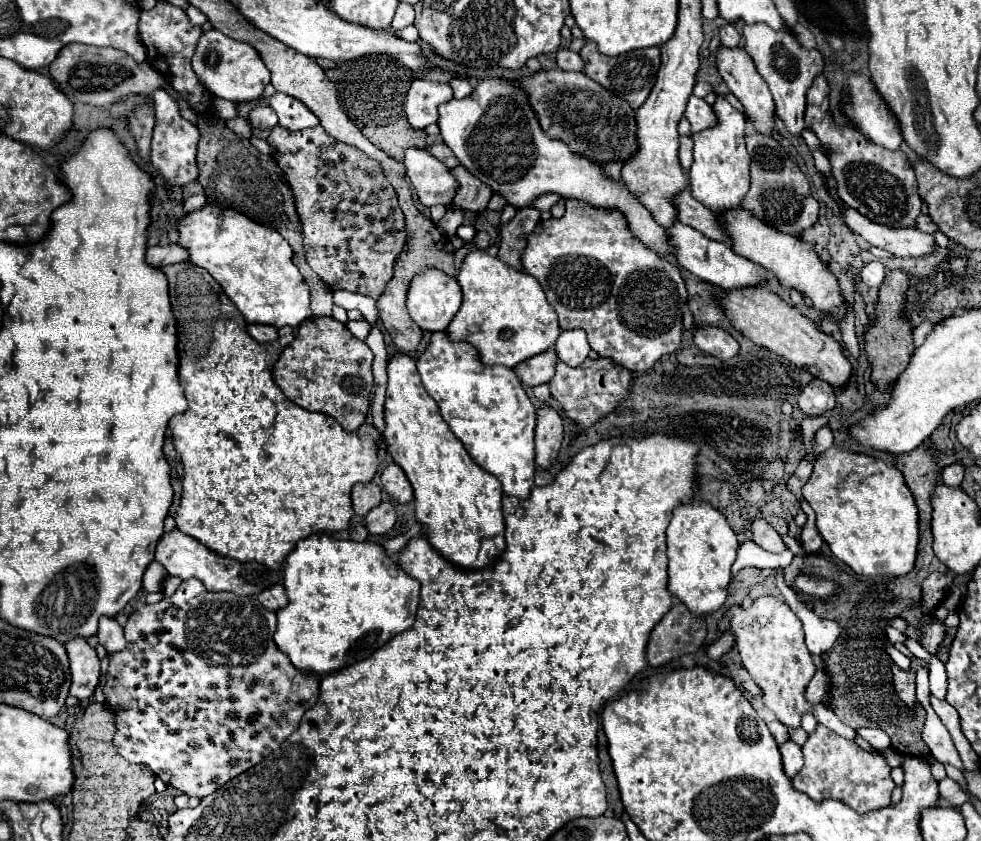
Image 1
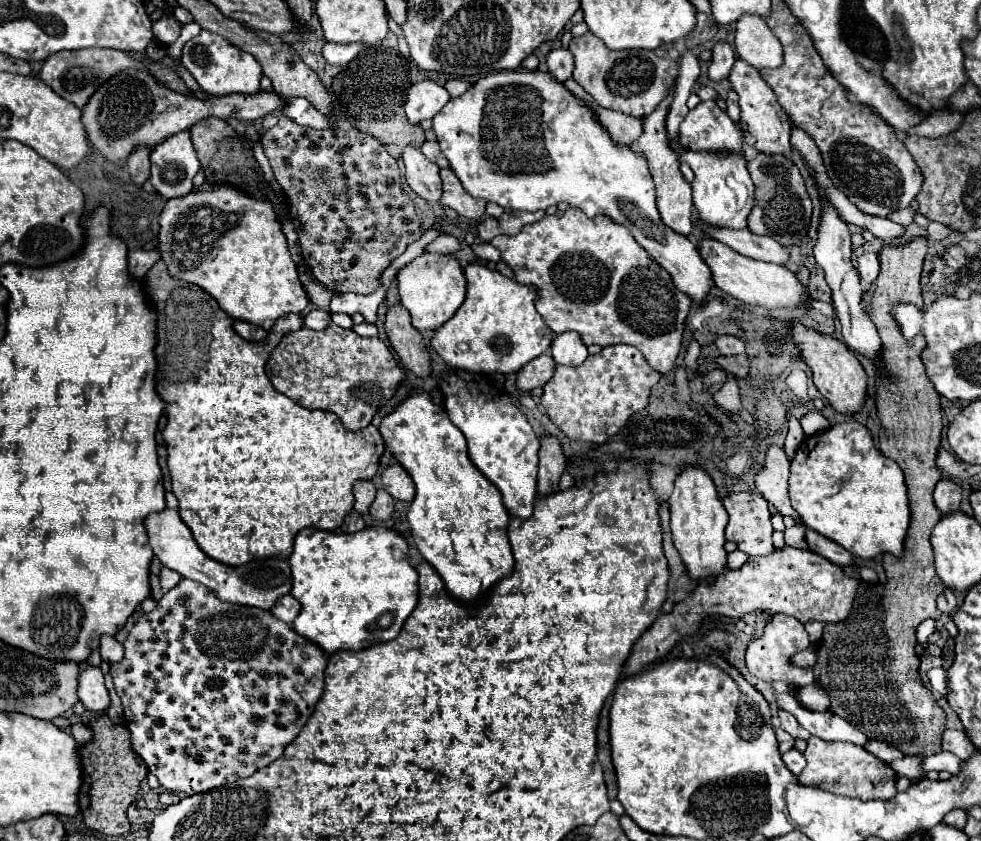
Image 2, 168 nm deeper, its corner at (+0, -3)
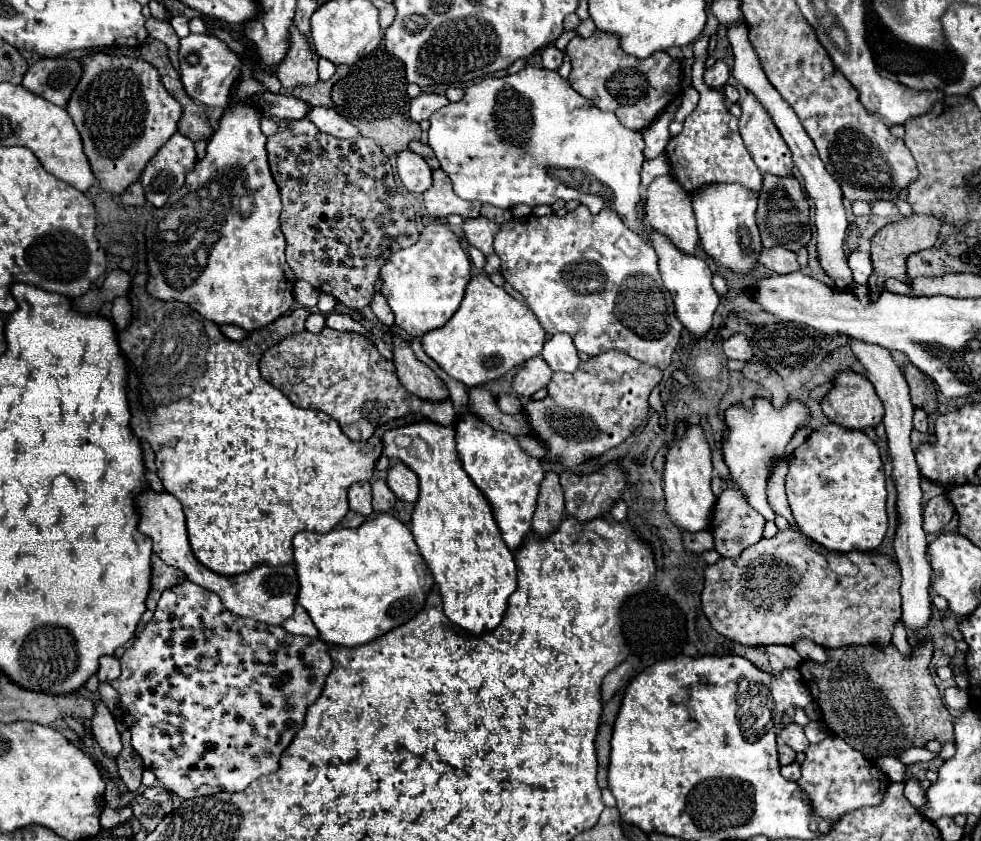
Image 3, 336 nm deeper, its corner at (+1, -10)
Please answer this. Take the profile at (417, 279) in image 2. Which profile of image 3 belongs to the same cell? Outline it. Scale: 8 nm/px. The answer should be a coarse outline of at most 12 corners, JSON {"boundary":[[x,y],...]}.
{"boundary":[[446,224],[380,268],[396,326],[442,328],[470,282],[470,256]]}

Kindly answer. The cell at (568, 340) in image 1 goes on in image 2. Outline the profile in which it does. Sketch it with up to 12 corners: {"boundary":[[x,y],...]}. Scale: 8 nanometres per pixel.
{"boundary":[[577,331],[557,335],[555,363],[581,365],[589,357]]}

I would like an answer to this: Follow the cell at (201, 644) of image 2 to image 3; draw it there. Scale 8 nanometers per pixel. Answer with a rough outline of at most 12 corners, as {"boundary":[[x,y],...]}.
{"boundary":[[162,592],[112,686],[184,800],[276,772],[328,644]]}

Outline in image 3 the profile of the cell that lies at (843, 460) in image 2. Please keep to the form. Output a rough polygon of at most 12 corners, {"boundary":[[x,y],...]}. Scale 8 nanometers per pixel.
{"boundary":[[824,424],[788,456],[800,532],[834,552],[888,530],[878,446]]}

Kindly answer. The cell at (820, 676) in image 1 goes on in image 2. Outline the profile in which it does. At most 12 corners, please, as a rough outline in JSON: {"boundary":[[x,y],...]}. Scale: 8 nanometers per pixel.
{"boundary":[[819,683],[799,687],[795,699],[809,711],[827,711],[829,695]]}

